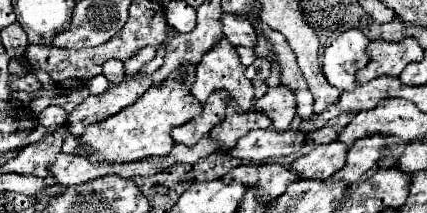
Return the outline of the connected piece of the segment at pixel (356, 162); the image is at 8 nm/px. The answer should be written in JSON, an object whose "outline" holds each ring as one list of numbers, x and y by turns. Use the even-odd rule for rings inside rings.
{"outline":[[368,135,360,141,356,141,348,149,344,167,338,169,332,175,332,179,344,181,348,187,352,187,368,169,372,169,376,165,376,161,380,159,380,155,384,151,384,141,386,141,386,137,382,137,382,135]]}

